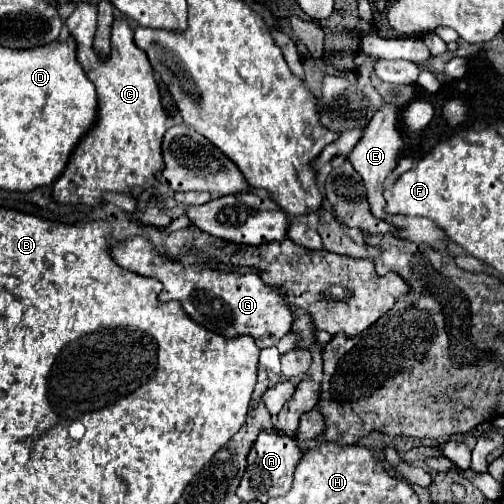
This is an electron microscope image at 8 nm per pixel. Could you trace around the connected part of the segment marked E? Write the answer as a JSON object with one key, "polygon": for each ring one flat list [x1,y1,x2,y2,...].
{"polygon":[[386,102,384,108,374,114,374,118,370,120,368,128,364,130,360,142,348,154,350,164,354,166,354,170,364,180,364,186,368,190,368,202,370,202,372,214,376,214,378,218,384,218,384,204,386,204,384,196,382,196,382,184,384,184,386,176,396,168,400,152,404,150,404,136,402,136,402,130,398,128,398,124,400,124,400,110,396,106,392,106,390,102]]}

